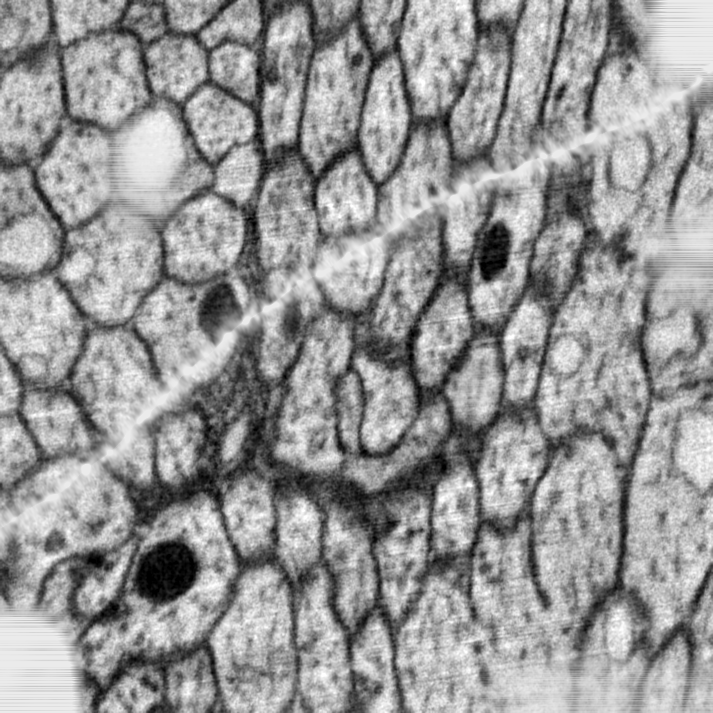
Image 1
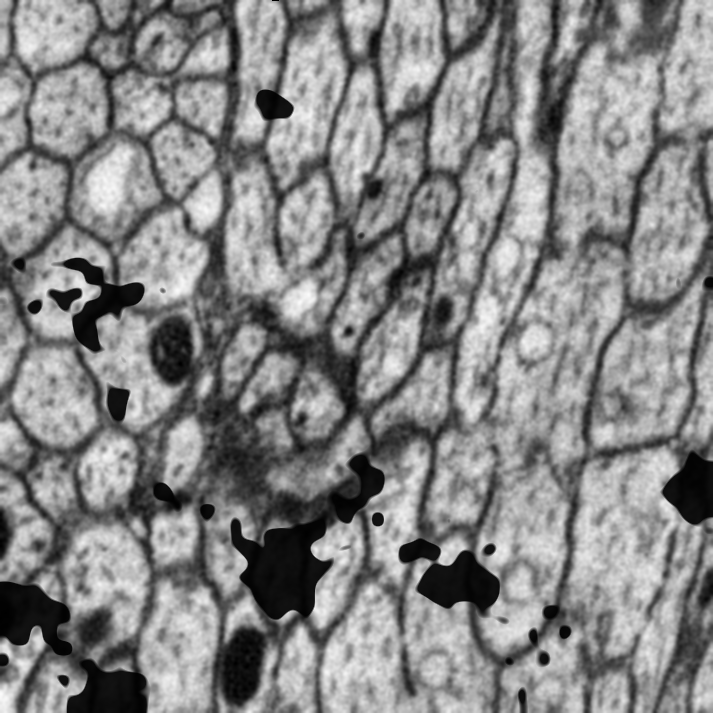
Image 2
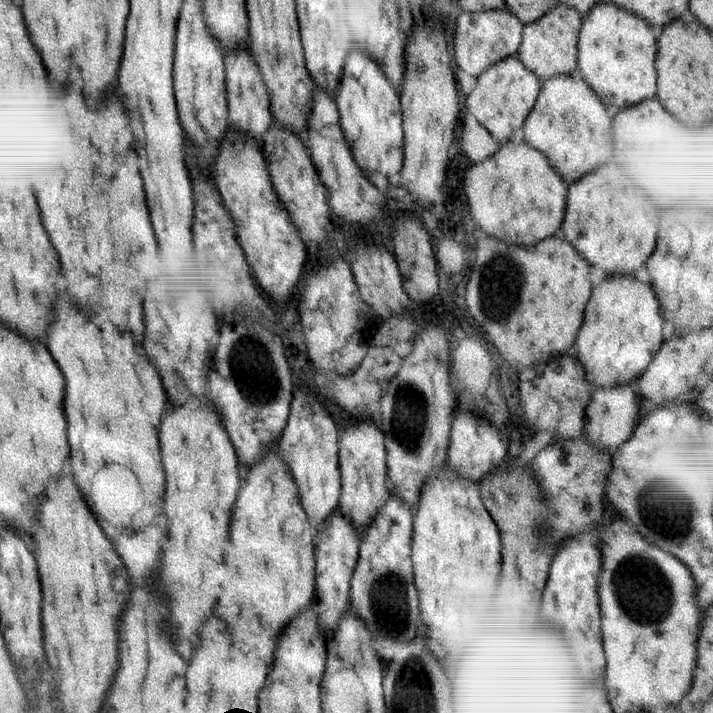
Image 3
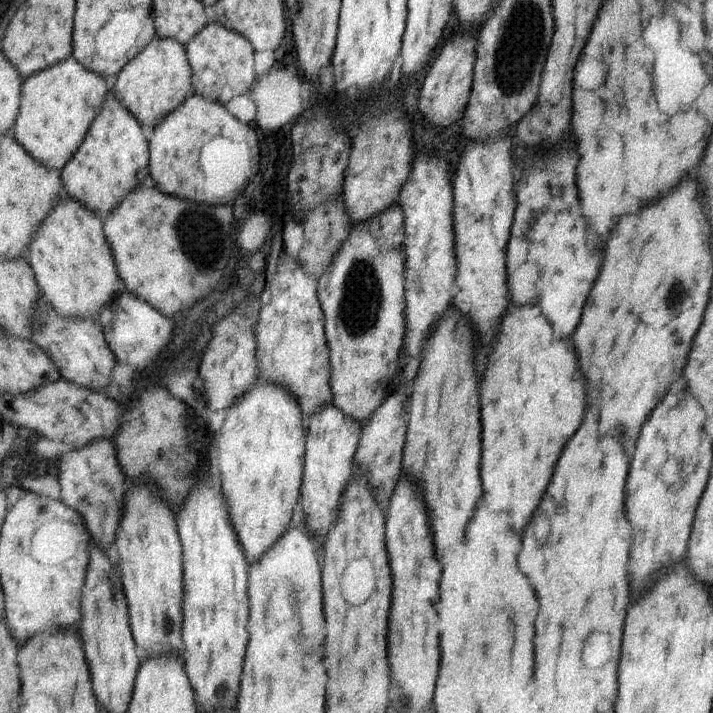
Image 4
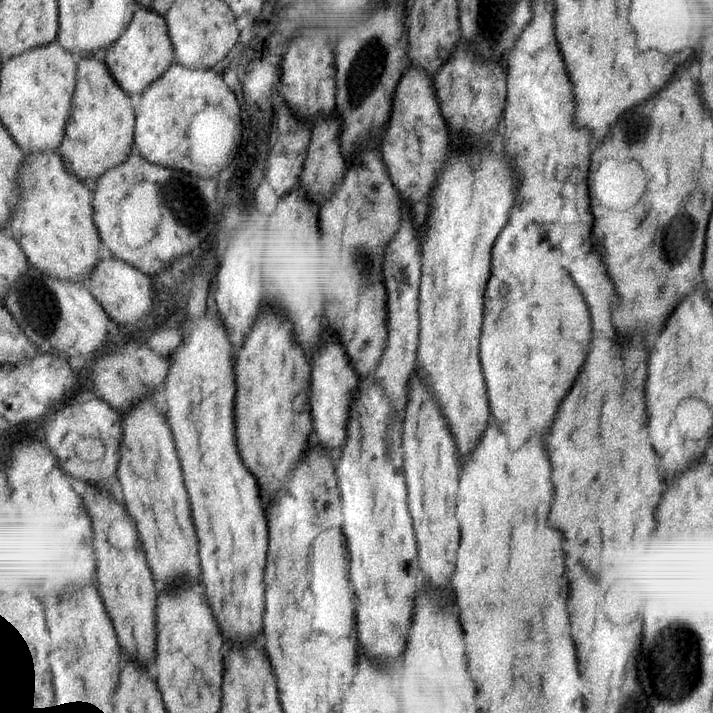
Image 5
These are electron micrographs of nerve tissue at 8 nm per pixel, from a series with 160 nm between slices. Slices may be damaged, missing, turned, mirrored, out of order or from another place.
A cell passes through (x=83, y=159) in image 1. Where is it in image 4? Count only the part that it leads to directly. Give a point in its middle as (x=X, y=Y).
(x=60, y=107)

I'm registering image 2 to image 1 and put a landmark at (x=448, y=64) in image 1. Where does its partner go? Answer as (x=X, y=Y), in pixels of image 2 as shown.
(x=412, y=124)

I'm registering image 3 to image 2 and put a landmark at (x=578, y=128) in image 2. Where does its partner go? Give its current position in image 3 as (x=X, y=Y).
(x=109, y=43)

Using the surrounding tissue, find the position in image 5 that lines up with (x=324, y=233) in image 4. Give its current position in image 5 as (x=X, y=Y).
(x=318, y=208)

